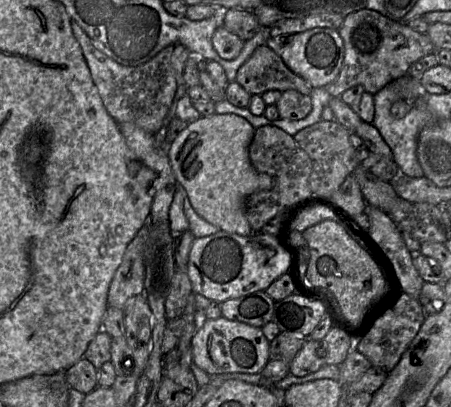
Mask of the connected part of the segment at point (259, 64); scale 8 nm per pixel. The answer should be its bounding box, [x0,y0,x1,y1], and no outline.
[235,44,313,95]

